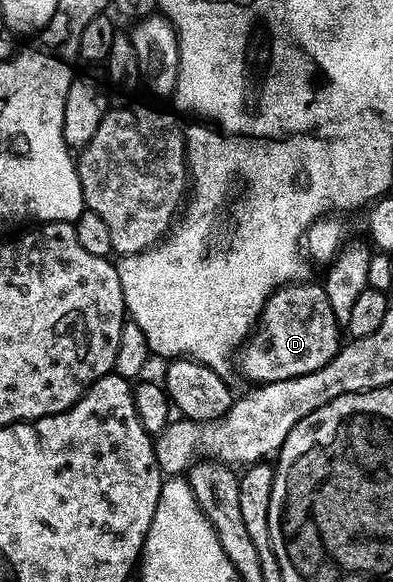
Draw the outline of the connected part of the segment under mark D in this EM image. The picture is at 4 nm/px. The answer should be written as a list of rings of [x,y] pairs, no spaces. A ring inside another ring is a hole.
[[[300,280],[291,283],[289,286],[280,286],[279,289],[269,296],[269,300],[265,304],[265,308],[259,314],[259,320],[255,323],[248,339],[243,343],[241,349],[238,351],[237,358],[243,361],[243,370],[252,378],[252,383],[262,384],[265,382],[276,382],[277,380],[289,380],[293,376],[305,376],[309,372],[317,372],[317,368],[321,368],[325,364],[329,364],[329,360],[333,360],[333,356],[338,352],[341,345],[339,339],[339,330],[341,334],[341,324],[333,316],[333,308],[329,308],[329,296],[325,296],[322,285],[318,281]]]

